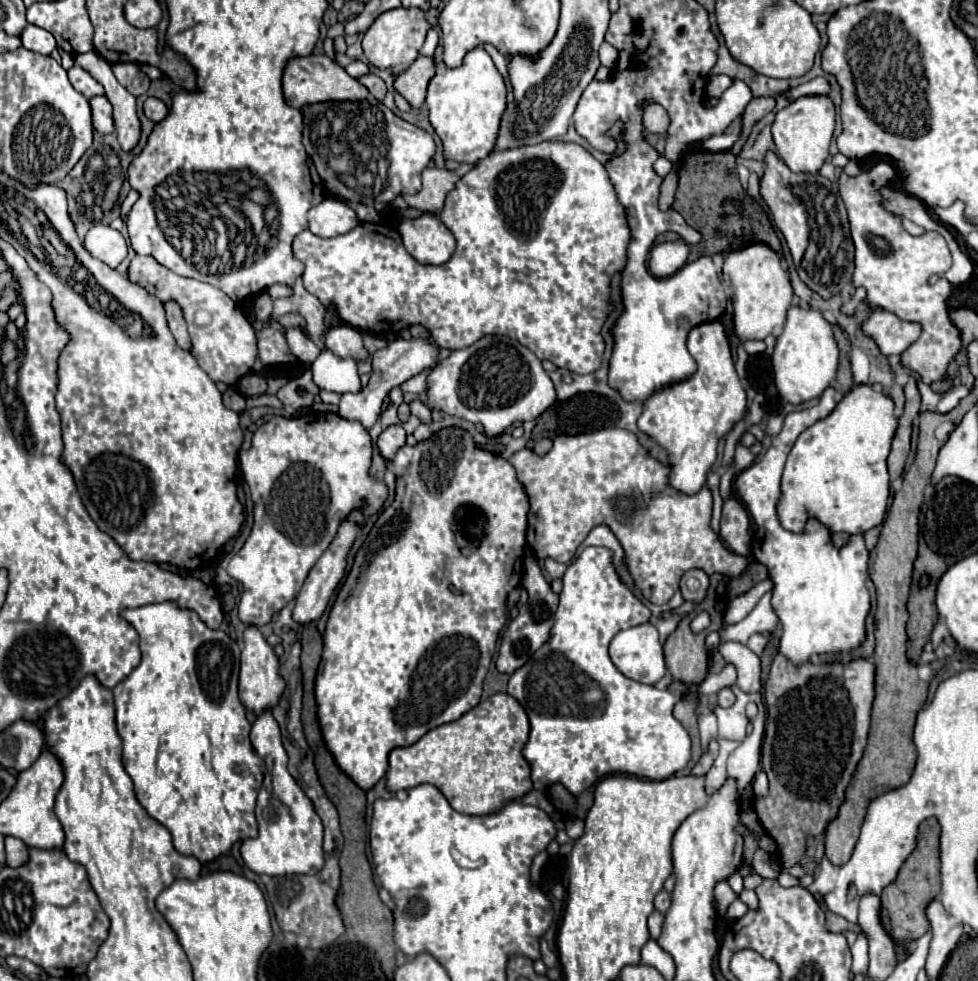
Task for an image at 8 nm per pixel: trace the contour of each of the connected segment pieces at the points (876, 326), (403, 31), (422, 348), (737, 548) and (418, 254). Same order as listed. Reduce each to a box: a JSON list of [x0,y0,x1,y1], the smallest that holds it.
[[862,308,922,356],[362,8,432,68],[338,338,438,430],[720,498,750,554],[398,214,456,264]]

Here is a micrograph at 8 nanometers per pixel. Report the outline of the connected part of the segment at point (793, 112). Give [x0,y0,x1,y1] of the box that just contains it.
[772,96,834,172]

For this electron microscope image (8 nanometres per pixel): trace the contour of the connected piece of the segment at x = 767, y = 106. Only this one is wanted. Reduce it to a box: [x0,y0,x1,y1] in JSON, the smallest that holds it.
[732,98,774,154]

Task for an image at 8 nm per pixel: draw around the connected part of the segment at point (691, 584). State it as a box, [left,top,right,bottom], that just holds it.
[680,570,708,604]

